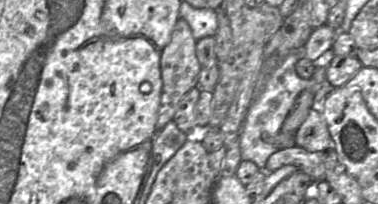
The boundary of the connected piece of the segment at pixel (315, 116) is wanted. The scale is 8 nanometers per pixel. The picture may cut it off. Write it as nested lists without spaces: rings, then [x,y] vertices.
[[[314,106],[310,109],[307,118],[295,133],[295,141],[296,146],[310,152],[326,151],[333,147],[332,138],[319,107]]]

